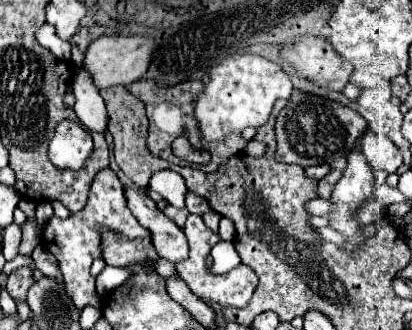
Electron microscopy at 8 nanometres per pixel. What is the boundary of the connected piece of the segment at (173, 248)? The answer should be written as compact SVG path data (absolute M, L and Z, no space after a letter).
M126 186L124 196L136 220L152 232L152 244L156 246L158 256L170 260L172 264L186 260L188 242L182 228L178 228L170 218L166 218L142 188Z

